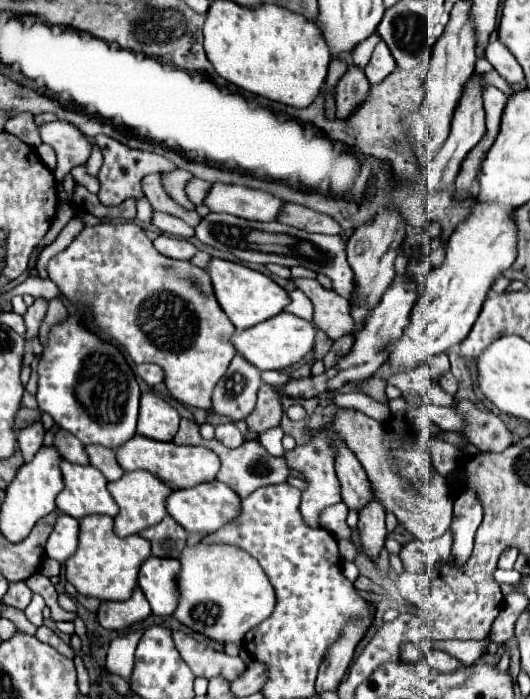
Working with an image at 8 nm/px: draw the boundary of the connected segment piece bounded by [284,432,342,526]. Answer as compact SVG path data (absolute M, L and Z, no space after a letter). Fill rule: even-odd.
M316 432L312 442L304 444L304 446L298 446L290 452L284 454L288 466L296 472L300 472L306 480L306 490L302 492L302 516L304 520L310 524L310 526L318 526L318 512L326 506L332 506L332 504L338 504L342 498L340 498L340 482L336 478L336 472L334 472L334 460L336 460L336 448L332 446L332 436L326 434L326 432Z

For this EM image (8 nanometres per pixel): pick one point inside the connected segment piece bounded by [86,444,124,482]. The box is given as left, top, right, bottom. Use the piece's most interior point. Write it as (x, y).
(102, 458)

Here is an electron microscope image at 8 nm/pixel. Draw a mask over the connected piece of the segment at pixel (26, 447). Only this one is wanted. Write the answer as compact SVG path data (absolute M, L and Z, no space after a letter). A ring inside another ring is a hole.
M36 422L28 428L22 428L18 432L18 446L22 450L24 456L24 464L30 462L34 458L34 454L42 448L42 438L44 438L44 430L42 430L42 422Z

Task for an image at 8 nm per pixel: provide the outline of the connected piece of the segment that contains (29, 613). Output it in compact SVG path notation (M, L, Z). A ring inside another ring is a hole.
M32 594L32 602L24 610L24 614L36 628L42 626L42 608L44 608L44 598L40 594Z

